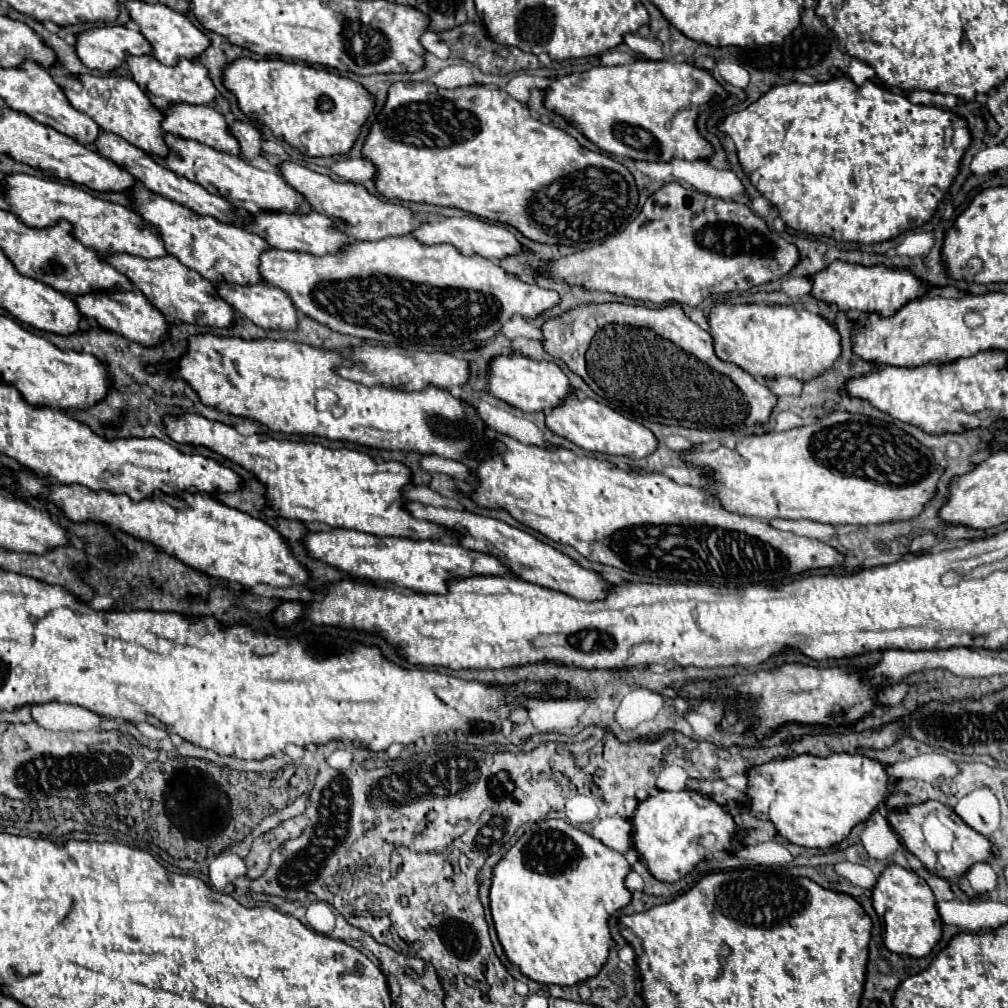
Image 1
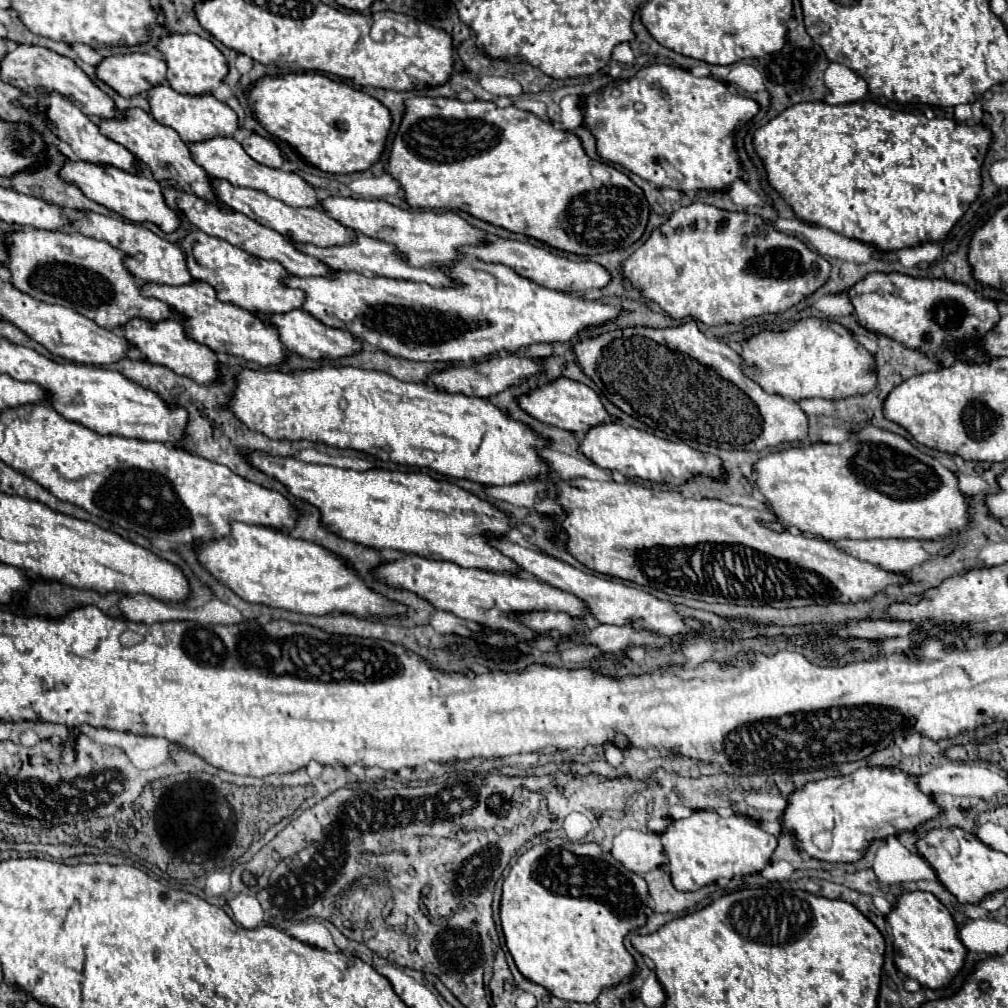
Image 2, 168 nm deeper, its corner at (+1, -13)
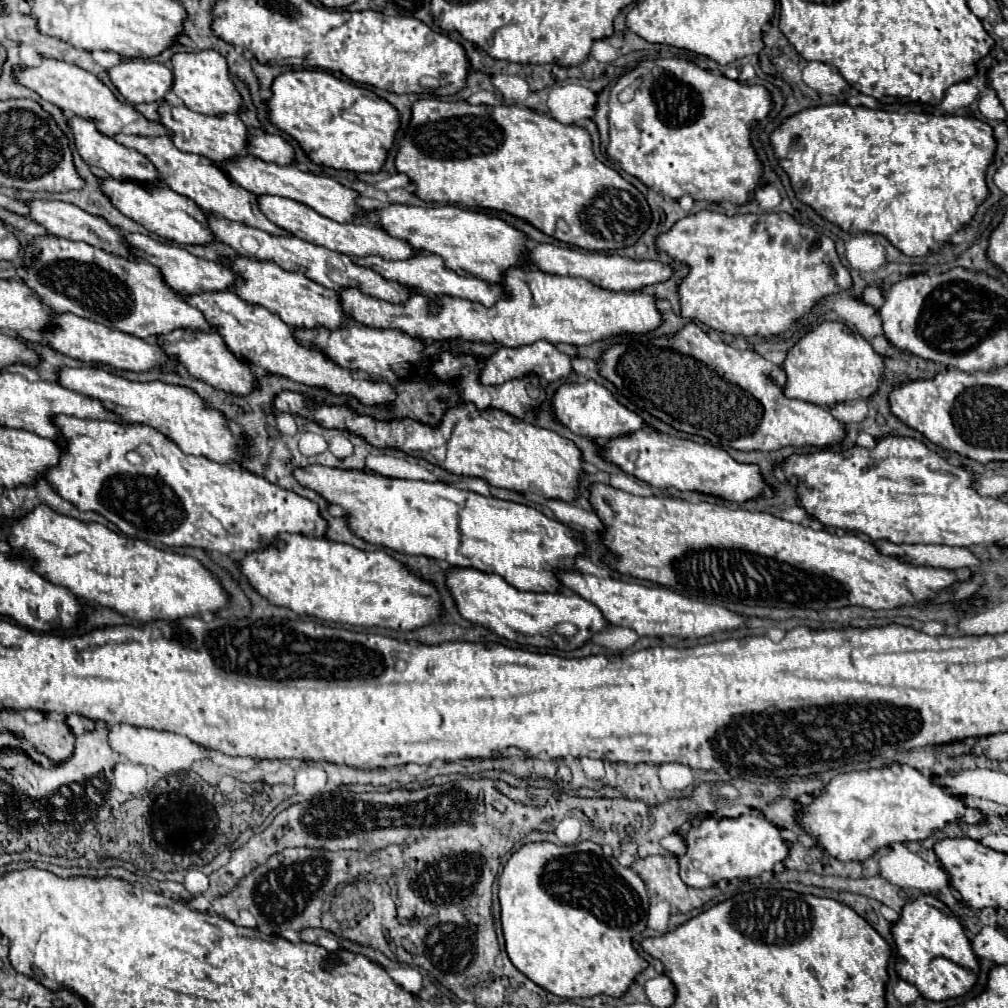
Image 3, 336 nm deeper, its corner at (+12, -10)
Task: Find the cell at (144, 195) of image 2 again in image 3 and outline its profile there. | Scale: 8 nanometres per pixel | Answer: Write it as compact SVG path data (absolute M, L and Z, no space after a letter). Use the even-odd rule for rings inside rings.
M114 178L102 180L102 192L106 192L112 204L128 218L142 224L146 230L162 236L164 240L178 242L182 246L210 244L216 240L214 232L208 226L208 212L204 212L196 202L186 196L172 192L168 186L150 186L138 182L118 182Z

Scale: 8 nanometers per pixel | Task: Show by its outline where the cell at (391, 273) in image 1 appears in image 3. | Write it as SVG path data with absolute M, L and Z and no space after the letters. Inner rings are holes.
M512 268L506 272L506 280L502 284L506 292L510 292L510 298L496 302L492 308L484 308L482 304L460 300L460 298L450 298L450 296L436 296L428 298L424 294L414 294L408 302L404 304L390 304L384 300L370 298L356 288L346 288L340 292L342 306L346 314L364 326L370 328L398 328L408 332L414 338L422 340L474 340L474 342L500 342L502 346L518 346L518 344L532 344L536 340L550 340L552 344L564 342L564 344L574 344L574 346L586 346L604 338L612 336L622 336L622 334L648 334L656 330L662 324L662 314L656 306L656 296L646 294L646 292L614 292L600 288L592 284L590 280L584 278L564 278L564 276L552 276L540 270L534 272L522 272L522 268ZM438 302L440 304L440 314L432 316L428 312L430 304Z

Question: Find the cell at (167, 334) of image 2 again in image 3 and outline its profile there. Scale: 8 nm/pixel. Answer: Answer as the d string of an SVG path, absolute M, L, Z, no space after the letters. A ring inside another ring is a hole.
M174 330L166 336L156 338L158 344L162 346L162 350L168 356L174 356L180 360L180 364L184 364L188 368L188 372L198 378L204 380L206 384L224 390L224 392L232 392L238 396L246 396L256 388L256 374L252 372L250 364L246 360L240 360L238 356L234 356L224 338L216 332L198 332L198 330Z

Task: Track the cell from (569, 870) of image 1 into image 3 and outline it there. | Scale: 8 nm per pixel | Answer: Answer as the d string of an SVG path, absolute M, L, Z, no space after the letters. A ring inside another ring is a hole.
M590 840L572 844L572 846L556 846L556 844L550 844L550 842L538 842L538 844L522 846L516 854L512 854L512 858L506 862L506 866L500 874L500 894L498 896L500 896L500 906L502 906L502 930L504 930L504 938L506 938L508 958L532 982L536 982L538 986L546 988L548 992L552 992L556 996L574 1000L574 998L590 998L590 996L606 994L606 996L612 996L612 998L620 998L620 996L626 994L632 980L648 966L648 962L632 946L632 938L646 930L646 920L648 920L648 892L646 892L646 886L644 886L642 878L632 868L618 864L618 860L614 856L604 854L602 848L594 842L590 842Z

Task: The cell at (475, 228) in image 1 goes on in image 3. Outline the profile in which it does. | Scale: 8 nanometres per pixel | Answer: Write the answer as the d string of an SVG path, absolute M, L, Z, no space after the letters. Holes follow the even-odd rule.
M538 244L534 248L534 260L538 260L538 270L558 276L574 276L574 278L586 278L594 282L596 286L602 286L606 290L642 290L644 286L666 282L672 278L674 270L668 264L656 262L656 260L632 260L628 256L618 254L606 254L606 252L586 252L576 250L568 246L554 246L554 244Z

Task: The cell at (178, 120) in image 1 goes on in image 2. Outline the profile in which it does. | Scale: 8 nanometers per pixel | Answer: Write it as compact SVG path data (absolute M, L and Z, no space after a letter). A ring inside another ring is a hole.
M213 137L207 141L189 143L187 147L189 147L193 161L197 165L201 165L211 177L227 179L231 185L237 185L237 187L251 187L251 189L265 191L267 195L281 199L291 207L317 207L317 203L319 203L317 191L311 185L307 185L301 177L297 177L295 173L289 173L289 171L259 165L243 151L243 147L233 137Z

